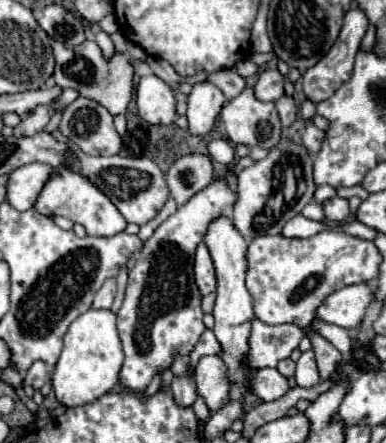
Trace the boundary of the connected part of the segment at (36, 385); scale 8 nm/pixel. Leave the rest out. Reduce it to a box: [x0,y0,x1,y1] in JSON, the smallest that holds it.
[24,360,48,390]

